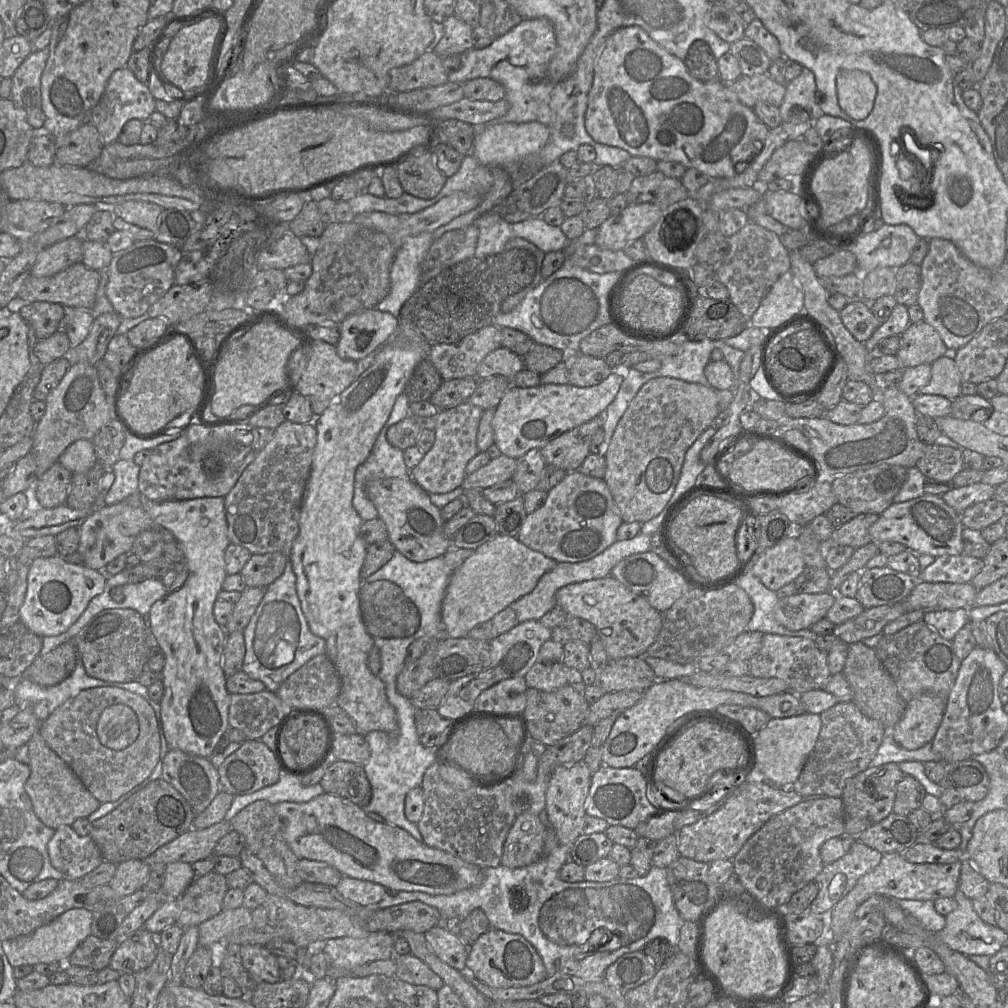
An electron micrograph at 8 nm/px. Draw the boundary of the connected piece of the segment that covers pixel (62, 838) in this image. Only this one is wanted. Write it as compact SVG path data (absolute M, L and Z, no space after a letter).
M60 826L47 844L51 865L67 879L79 880L104 859L89 836L79 836L71 826Z

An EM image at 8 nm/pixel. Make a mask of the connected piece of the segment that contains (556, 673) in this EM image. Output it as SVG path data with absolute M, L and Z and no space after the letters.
M537 661L526 673L524 679L528 688L551 692L568 684L569 669L561 662Z

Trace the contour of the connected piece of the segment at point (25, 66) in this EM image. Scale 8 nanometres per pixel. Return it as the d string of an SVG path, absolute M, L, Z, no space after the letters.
M48 48L34 49L11 78L11 99L26 111L28 122L36 132L43 131L45 122L41 99L41 76L48 57Z

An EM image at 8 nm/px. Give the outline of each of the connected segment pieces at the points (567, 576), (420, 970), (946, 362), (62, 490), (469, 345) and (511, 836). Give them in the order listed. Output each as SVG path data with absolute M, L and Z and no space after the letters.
M638 534L634 538L616 541L597 556L576 563L558 563L555 568L543 574L536 587L511 605L519 623L540 620L543 615L556 606L555 594L560 588L574 583L601 579L610 576L613 567L623 559L638 553L650 551L651 535Z
M411 953L395 956L395 977L411 984L425 985L434 990L440 989L445 984L442 978L433 972L426 963Z
M942 356L931 364L931 379L918 394L941 395L954 400L962 395L959 368L950 356Z
M58 461L39 477L36 483L36 505L55 508L64 505L69 495L73 474Z
M486 326L458 343L430 347L428 359L443 381L457 378L476 378L483 359L502 347L500 328Z
M517 815L503 844L500 865L519 868L537 862L542 857L545 838L546 828L538 815Z

